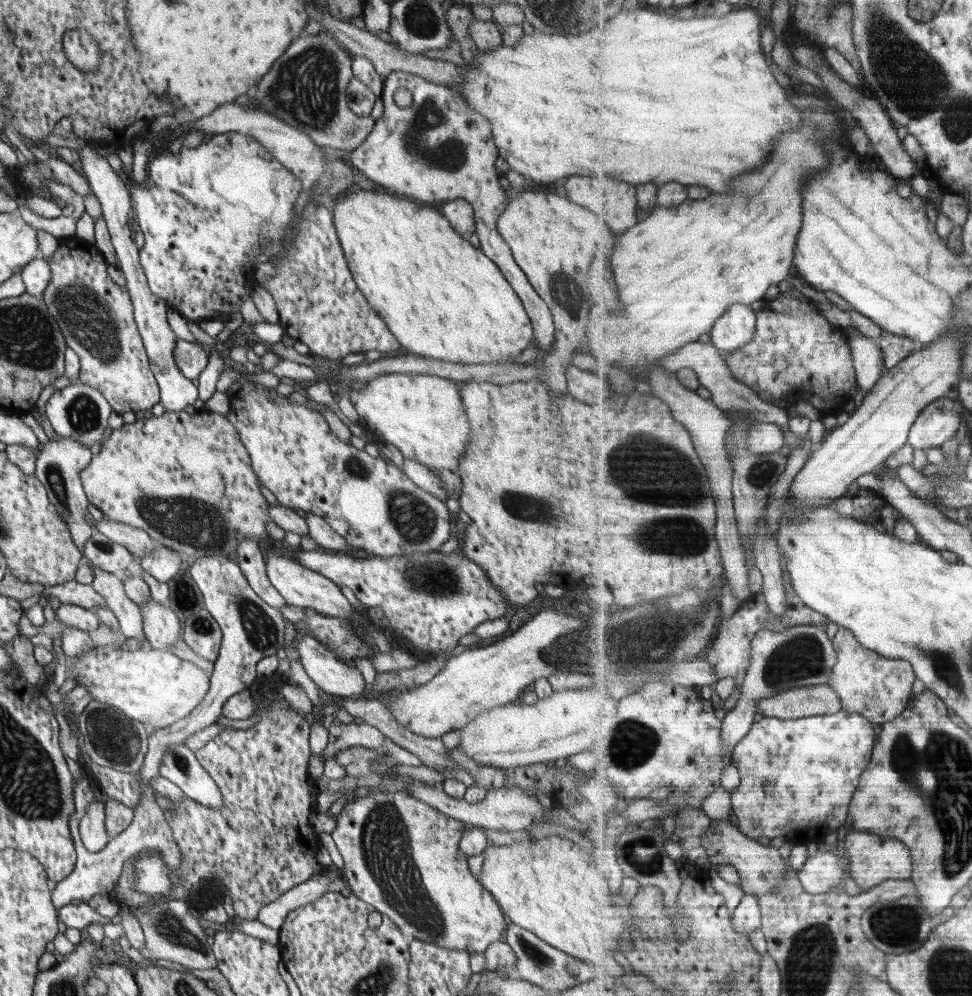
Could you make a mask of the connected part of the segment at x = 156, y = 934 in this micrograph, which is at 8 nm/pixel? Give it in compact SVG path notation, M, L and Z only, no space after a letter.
M185 901L157 902L157 904L152 904L148 911L131 908L131 913L140 922L144 932L145 947L138 952L145 959L178 962L178 964L192 970L206 970L206 968L217 967L212 948L207 942L208 936L205 929L200 927L200 918L196 919L192 915Z

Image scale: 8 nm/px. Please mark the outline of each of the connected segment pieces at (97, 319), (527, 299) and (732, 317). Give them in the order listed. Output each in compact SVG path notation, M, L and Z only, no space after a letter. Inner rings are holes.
M71 236L59 239L58 251L47 261L51 268L51 281L47 284L42 300L46 303L47 311L55 318L67 345L78 353L81 368L78 382L97 388L116 413L150 414L154 405L160 403L160 389L150 368L150 361L133 315L130 295L106 273L104 255L96 245Z
M402 71L393 72L387 76L383 82L381 98L384 100L384 114L381 118L376 119L375 129L368 135L368 138L356 150L352 151L353 167L362 171L370 180L381 184L386 191L428 206L432 206L433 202L442 206L444 203L457 199L466 200L474 209L475 229L481 242L480 250L496 263L496 266L500 268L506 280L520 297L533 326L534 343L539 342L539 348L550 353L555 341L553 314L530 284L526 273L516 264L511 248L498 232L497 220L506 209L508 198L506 198L504 189L498 181L499 173L494 167L499 152L494 139L492 139L491 122L480 112L469 107L465 100L451 87L437 85ZM396 90L408 90L412 94L412 104L403 108L398 106L394 100Z
M735 304L728 314L715 324L713 343L725 354L739 352L759 335L759 314L750 304Z

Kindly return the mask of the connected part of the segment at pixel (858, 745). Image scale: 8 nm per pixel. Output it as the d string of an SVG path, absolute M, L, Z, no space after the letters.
M846 709L838 714L806 718L765 716L734 748L734 763L743 774L742 786L733 791L735 814L740 818L741 829L756 839L784 836L800 845L822 840L834 830L845 833L854 796L862 784L864 772L873 763L879 737L880 728L873 720L861 712Z

